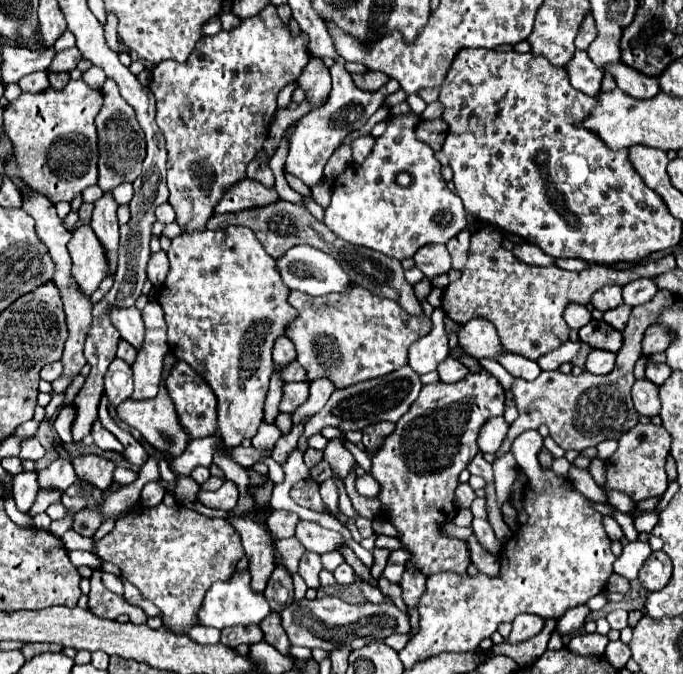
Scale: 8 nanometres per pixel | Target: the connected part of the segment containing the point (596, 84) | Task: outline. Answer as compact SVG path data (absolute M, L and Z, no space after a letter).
M575 51L575 57L565 67L571 79L571 85L587 95L597 95L603 79L603 71L595 67L595 63L589 59L587 51Z

